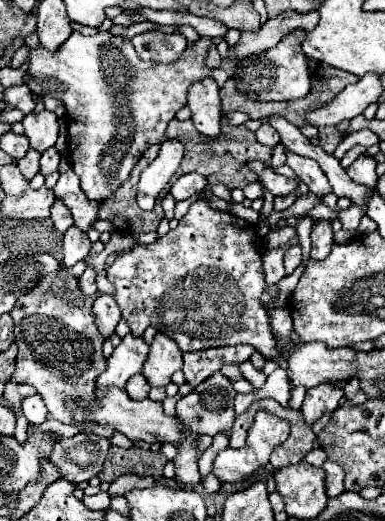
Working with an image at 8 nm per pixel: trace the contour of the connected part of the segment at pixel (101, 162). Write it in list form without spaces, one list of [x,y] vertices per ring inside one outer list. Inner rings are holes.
[[[73,32],[53,54],[43,46],[31,50],[27,86],[37,96],[53,96],[65,104],[67,120],[71,120],[67,148],[73,172],[81,178],[81,188],[89,200],[99,204],[109,200],[129,178],[141,154],[151,144],[163,142],[167,124],[187,104],[189,86],[211,72],[205,68],[209,44],[211,38],[197,40],[173,64],[139,60],[131,42],[123,42],[111,32],[97,32],[95,36]]]

